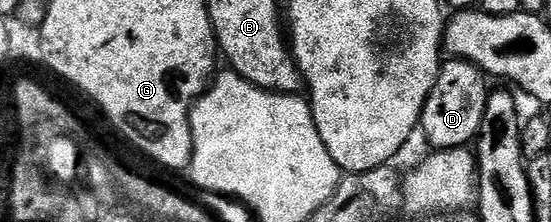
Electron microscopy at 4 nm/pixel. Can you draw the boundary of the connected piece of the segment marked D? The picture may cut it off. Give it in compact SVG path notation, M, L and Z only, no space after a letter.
M462 58L443 61L436 84L422 109L420 123L421 133L426 133L435 151L466 148L477 139L480 120L484 120L484 104L488 93L486 82L487 75L482 73L481 68Z

